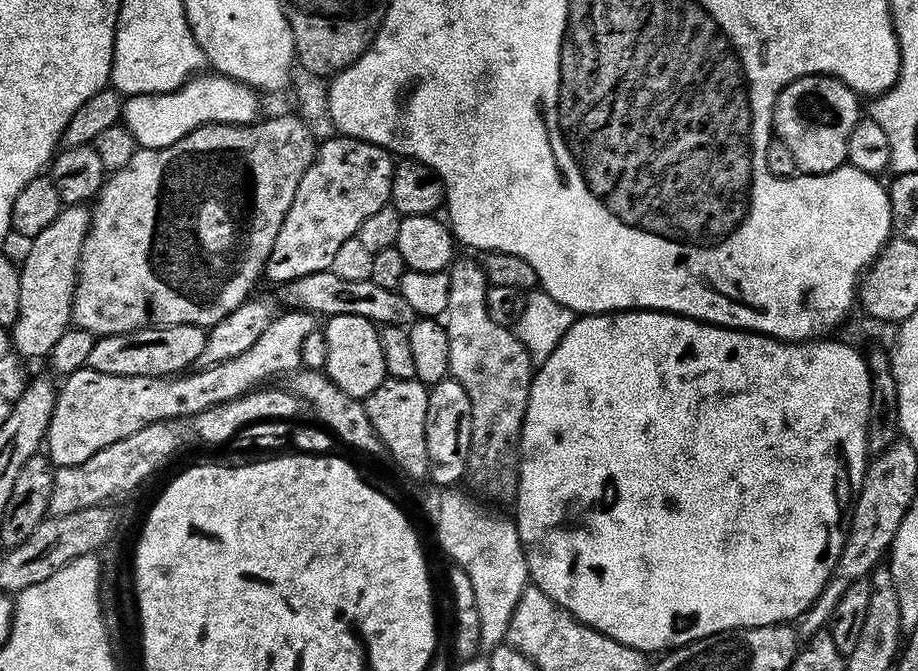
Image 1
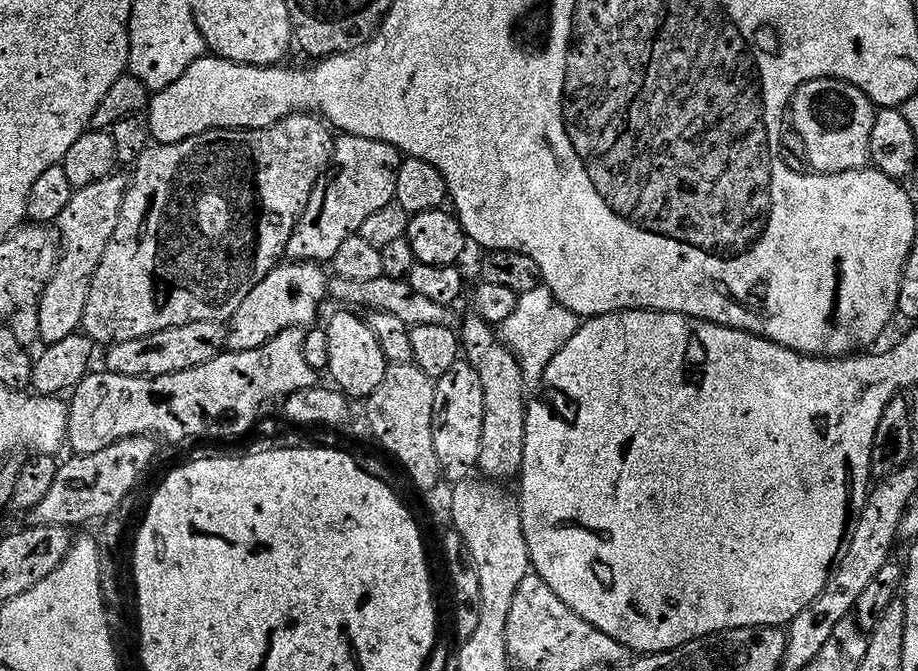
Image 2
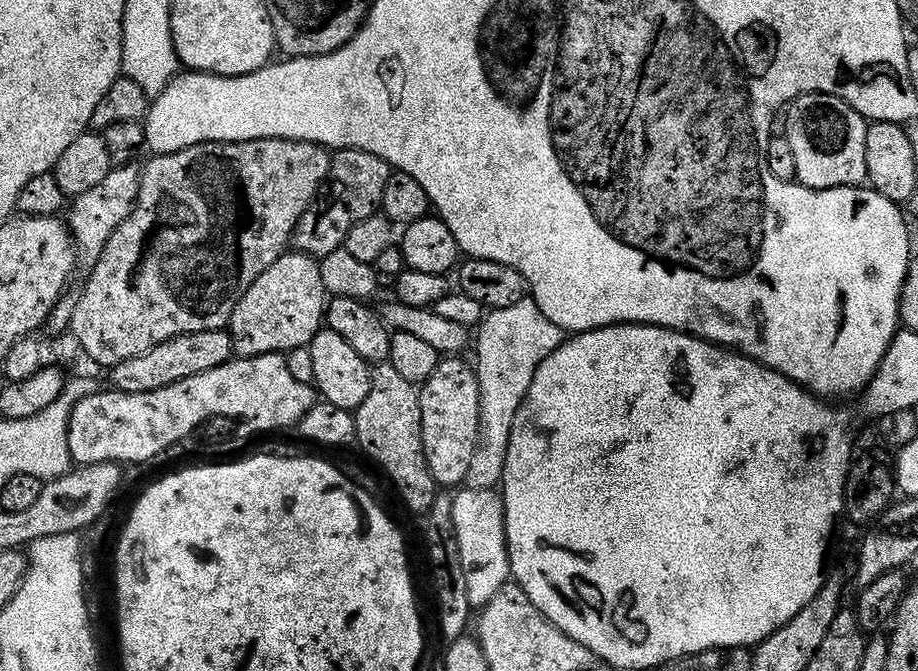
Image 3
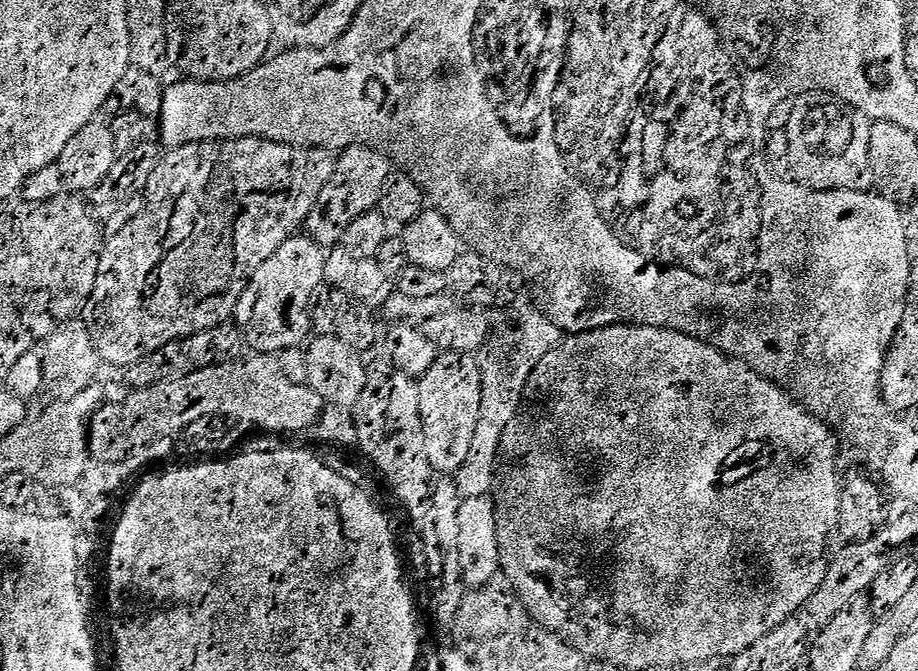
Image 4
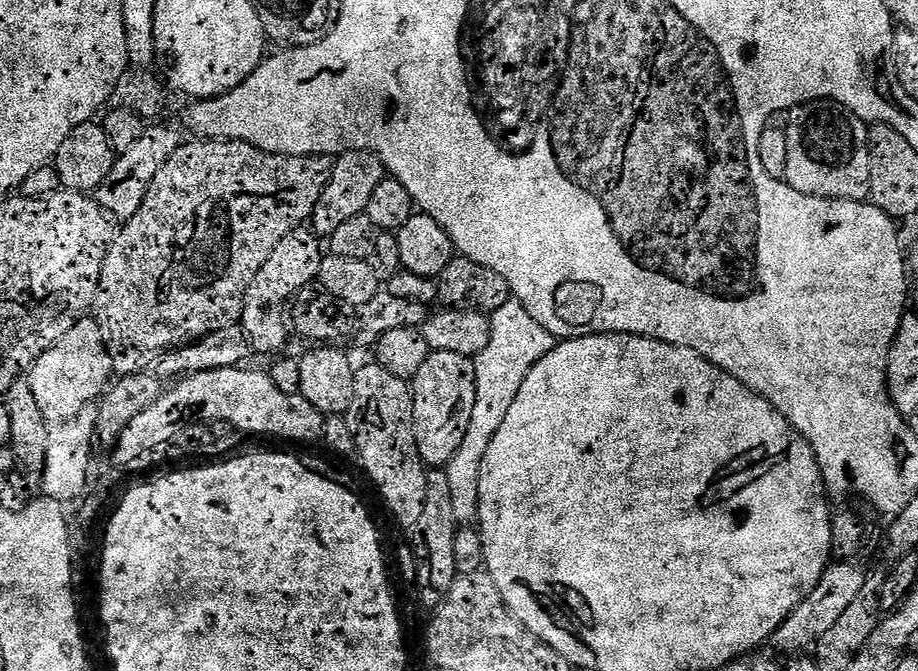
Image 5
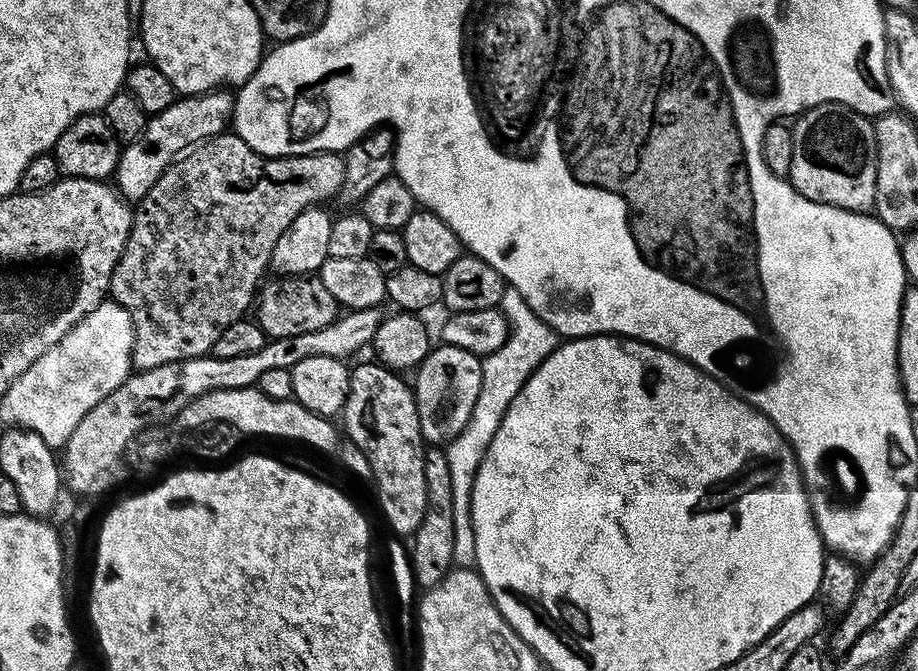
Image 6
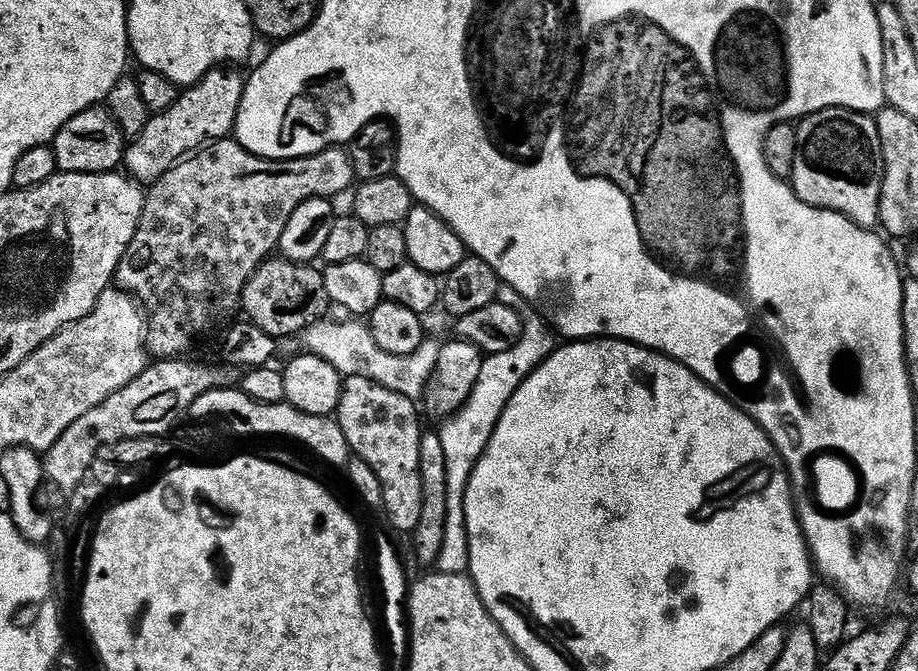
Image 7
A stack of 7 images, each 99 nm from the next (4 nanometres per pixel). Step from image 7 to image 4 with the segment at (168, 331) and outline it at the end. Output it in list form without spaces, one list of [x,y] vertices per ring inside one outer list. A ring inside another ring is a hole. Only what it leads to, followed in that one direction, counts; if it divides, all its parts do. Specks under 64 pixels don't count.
[[[222,140],[202,144],[187,144],[181,148],[173,148],[153,167],[152,176],[148,180],[148,191],[144,194],[144,208],[136,215],[131,224],[126,225],[118,234],[107,237],[100,253],[98,278],[94,282],[92,297],[87,302],[88,320],[86,327],[94,346],[98,350],[101,361],[105,365],[113,364],[120,370],[126,370],[134,362],[154,354],[162,346],[187,336],[198,334],[202,330],[210,330],[219,324],[227,324],[235,317],[236,307],[251,282],[252,275],[270,258],[291,236],[297,235],[305,227],[310,210],[322,194],[326,182],[334,174],[336,156],[326,148],[297,148],[295,144],[279,144],[273,140]]]

